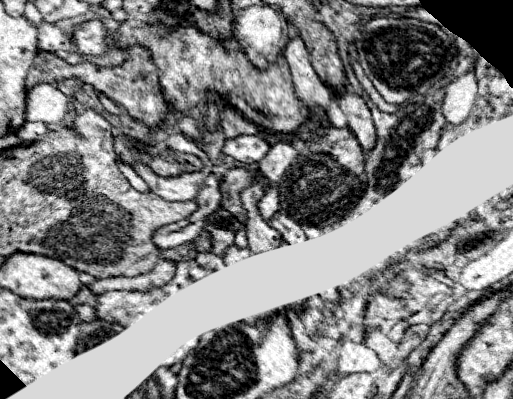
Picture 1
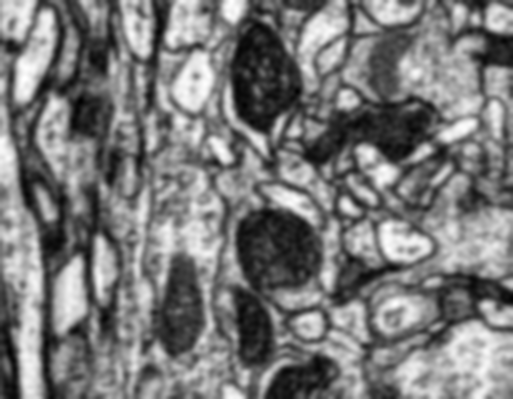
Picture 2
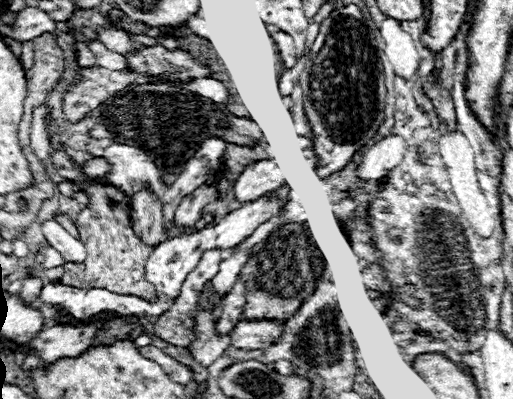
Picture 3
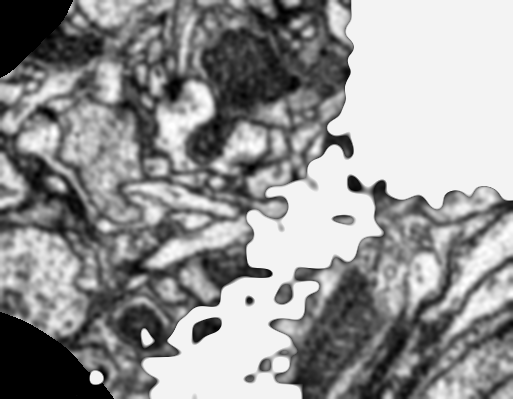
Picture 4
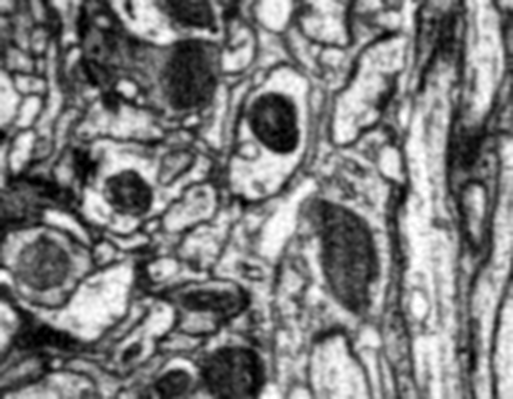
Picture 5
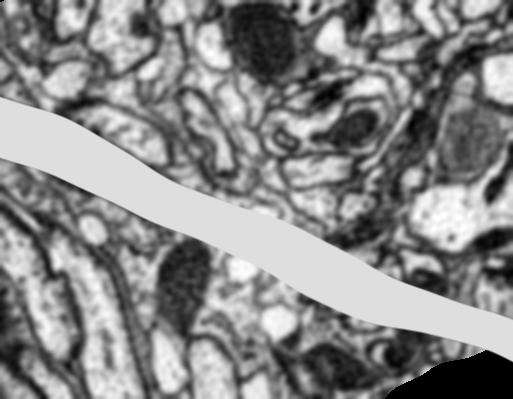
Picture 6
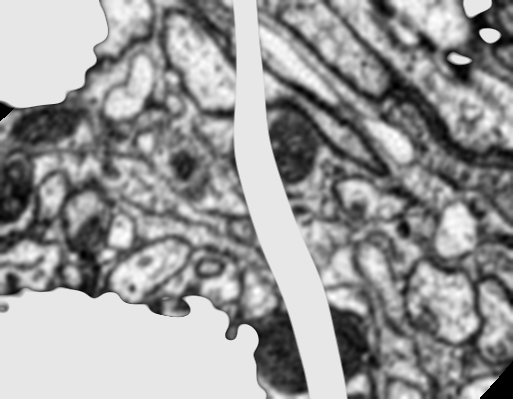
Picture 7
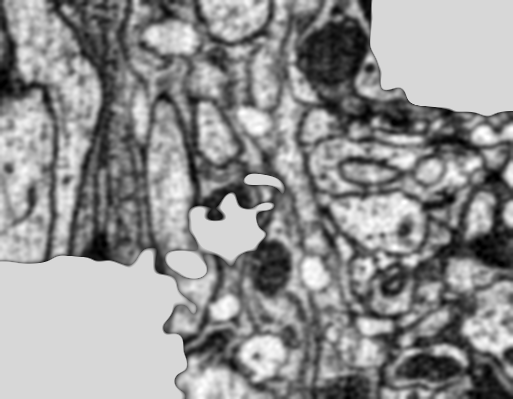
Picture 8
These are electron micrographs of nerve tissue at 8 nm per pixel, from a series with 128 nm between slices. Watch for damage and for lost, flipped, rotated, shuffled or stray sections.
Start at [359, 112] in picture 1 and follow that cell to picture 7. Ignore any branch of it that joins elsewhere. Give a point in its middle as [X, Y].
[52, 194]

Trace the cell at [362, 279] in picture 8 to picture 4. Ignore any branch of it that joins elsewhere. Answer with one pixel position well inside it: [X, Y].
[191, 220]

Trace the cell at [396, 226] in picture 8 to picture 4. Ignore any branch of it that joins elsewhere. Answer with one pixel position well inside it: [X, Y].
[262, 182]

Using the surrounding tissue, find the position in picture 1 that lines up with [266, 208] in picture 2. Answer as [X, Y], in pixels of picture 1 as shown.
[297, 214]

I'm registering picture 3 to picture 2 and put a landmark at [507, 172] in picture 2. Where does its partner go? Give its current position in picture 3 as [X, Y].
[60, 184]

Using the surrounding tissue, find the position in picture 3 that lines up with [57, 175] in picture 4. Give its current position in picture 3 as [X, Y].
[88, 314]

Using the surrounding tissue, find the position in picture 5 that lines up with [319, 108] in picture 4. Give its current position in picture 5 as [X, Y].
[214, 105]

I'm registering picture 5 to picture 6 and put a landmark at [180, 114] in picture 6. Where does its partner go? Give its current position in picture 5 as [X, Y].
[290, 109]

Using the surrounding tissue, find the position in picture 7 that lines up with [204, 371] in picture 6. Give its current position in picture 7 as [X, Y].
[207, 60]

